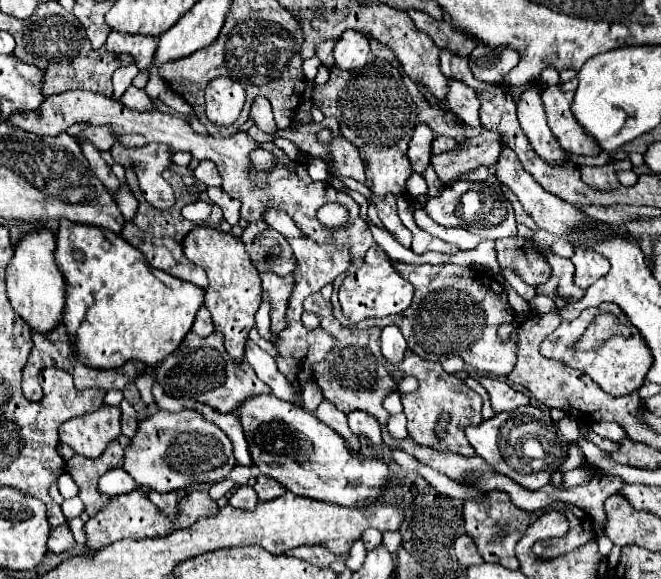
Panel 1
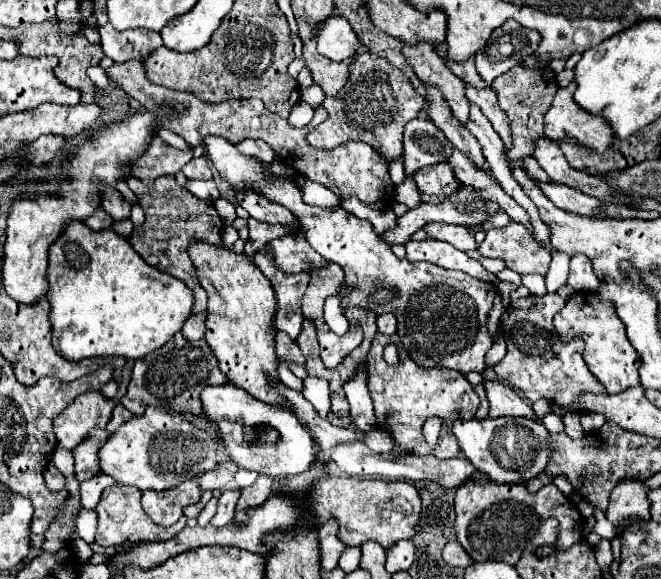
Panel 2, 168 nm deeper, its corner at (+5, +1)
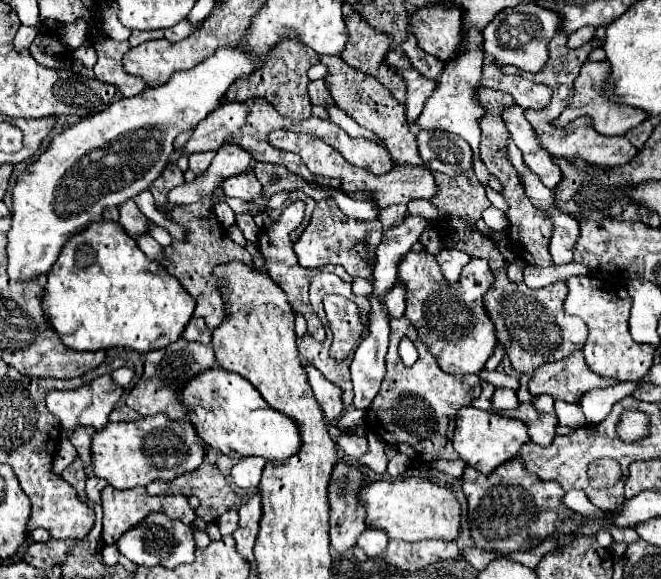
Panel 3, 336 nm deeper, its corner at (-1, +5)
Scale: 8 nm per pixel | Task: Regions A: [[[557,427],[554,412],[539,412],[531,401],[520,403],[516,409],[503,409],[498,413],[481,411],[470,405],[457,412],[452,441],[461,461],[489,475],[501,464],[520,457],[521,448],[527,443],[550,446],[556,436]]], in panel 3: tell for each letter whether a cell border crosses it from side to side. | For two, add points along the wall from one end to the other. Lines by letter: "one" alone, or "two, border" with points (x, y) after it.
A: two, border (498, 413), (522, 420), (527, 427), (530, 442)

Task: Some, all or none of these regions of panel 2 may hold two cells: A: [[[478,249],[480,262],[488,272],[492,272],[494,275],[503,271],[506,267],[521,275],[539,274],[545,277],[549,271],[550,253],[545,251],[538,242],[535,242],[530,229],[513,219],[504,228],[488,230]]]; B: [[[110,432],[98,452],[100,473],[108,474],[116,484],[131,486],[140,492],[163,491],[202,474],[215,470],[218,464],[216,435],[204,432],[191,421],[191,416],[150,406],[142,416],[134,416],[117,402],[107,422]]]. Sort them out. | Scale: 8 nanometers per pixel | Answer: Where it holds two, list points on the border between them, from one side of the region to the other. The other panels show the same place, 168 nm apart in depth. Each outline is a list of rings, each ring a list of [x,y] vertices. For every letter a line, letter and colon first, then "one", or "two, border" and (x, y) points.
A: two, border (479, 255), (500, 258), (506, 266)
B: two, border (134, 416), (124, 421), (110, 433)

